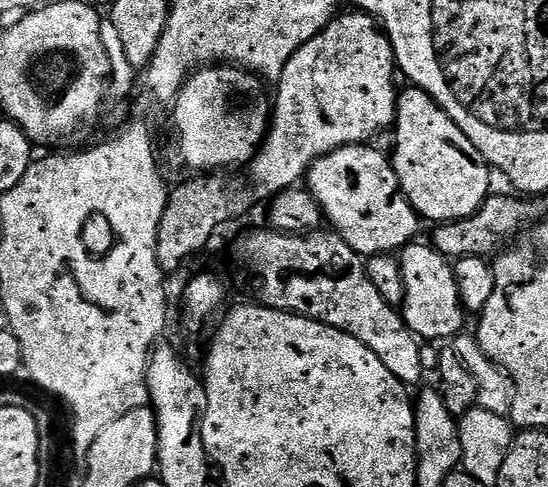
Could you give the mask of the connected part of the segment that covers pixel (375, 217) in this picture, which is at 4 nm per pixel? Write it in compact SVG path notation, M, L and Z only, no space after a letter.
M357 145L343 147L326 157L322 157L308 170L306 176L307 190L312 192L318 205L324 211L325 220L330 224L331 230L341 235L361 257L374 255L386 255L399 252L417 238L416 235L422 226L422 220L416 214L416 210L410 205L410 201L404 196L404 190L396 176L396 169L392 166L389 156L375 151L372 145Z

